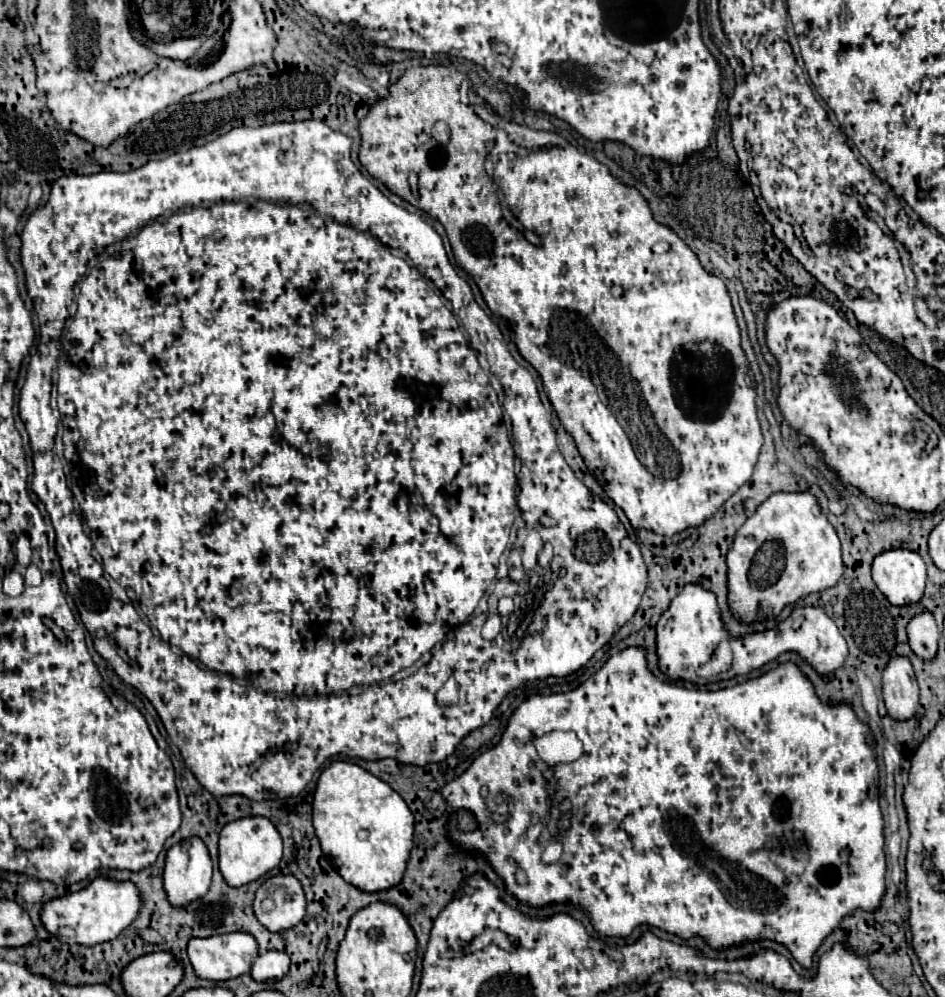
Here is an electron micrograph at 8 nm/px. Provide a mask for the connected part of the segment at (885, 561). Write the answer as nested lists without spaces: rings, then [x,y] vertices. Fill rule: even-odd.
[[[886,549],[874,557],[872,577],[892,605],[920,601],[926,583],[926,563],[910,549]]]

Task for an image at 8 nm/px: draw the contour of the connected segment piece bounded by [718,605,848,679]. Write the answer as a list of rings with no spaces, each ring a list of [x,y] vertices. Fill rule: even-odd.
[[[804,605],[804,607],[796,607],[792,615],[774,629],[766,629],[760,633],[748,633],[738,639],[732,637],[732,651],[734,651],[732,667],[720,673],[718,679],[732,679],[736,675],[746,675],[752,669],[758,669],[764,663],[770,663],[772,659],[776,659],[780,653],[786,653],[786,651],[800,653],[818,673],[830,675],[844,663],[848,655],[848,645],[842,633],[838,631],[836,623],[826,615],[826,611],[820,605]]]

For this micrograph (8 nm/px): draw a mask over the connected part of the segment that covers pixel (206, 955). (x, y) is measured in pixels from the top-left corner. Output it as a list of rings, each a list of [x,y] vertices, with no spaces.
[[[226,933],[208,939],[192,939],[188,943],[188,957],[198,977],[210,981],[226,981],[250,973],[254,961],[258,959],[258,941],[248,933]]]

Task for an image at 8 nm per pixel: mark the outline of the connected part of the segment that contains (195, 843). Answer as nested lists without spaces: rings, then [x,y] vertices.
[[[200,837],[184,839],[176,843],[172,849],[168,849],[166,865],[164,865],[164,889],[168,901],[174,907],[182,907],[194,899],[200,899],[200,895],[206,895],[210,881],[212,881],[212,857],[208,853],[206,843]]]

